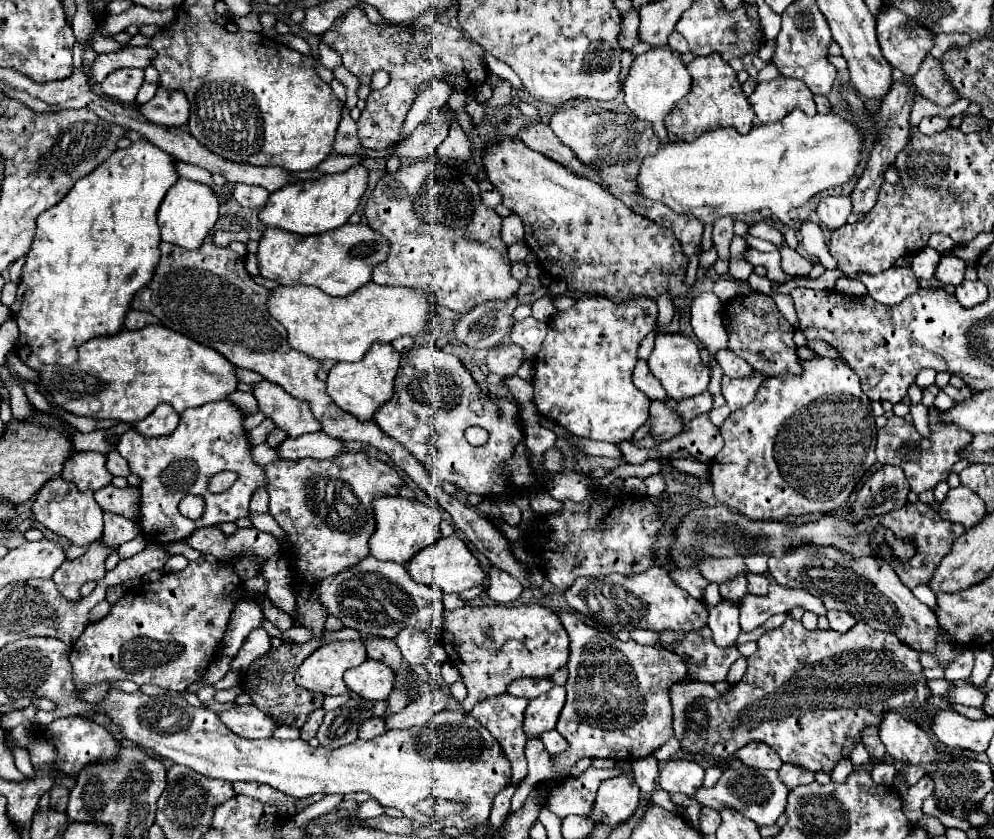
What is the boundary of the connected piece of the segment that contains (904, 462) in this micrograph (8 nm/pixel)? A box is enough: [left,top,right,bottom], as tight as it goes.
[876,410,972,494]

